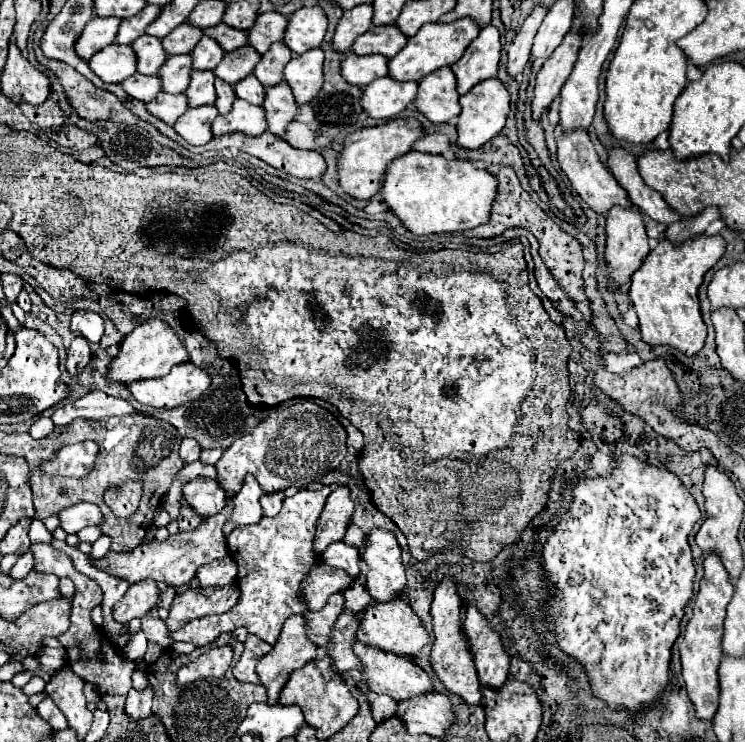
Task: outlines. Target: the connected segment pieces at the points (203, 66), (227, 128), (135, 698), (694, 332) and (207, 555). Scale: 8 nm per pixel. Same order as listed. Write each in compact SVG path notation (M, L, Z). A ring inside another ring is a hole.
M201 38L201 42L197 42L191 52L191 70L213 70L223 54L225 50L219 50L215 42L211 42L209 38Z
M237 100L225 116L217 116L211 124L211 132L215 136L227 132L243 132L243 134L263 134L267 130L267 122L263 120L261 106L253 106L249 102Z
M151 686L145 688L143 692L131 690L131 692L127 694L125 714L127 714L131 720L141 720L141 718L151 716L151 700L153 700L153 690L151 690Z
M697 236L683 246L671 246L669 240L661 240L659 246L649 252L643 266L635 272L631 282L631 300L639 316L639 330L649 346L671 346L685 356L695 356L707 338L707 326L699 312L697 290L703 284L707 270L711 270L725 252L725 240L721 236Z
M227 500L225 510L221 510L215 518L203 520L203 524L193 532L179 532L175 536L169 536L169 540L165 540L165 542L153 540L151 544L141 544L133 552L123 552L123 554L109 552L103 560L93 562L93 566L109 572L111 576L125 578L131 584L145 580L145 578L153 578L153 580L165 582L169 586L187 584L195 576L199 566L219 560L219 558L225 558L229 554L227 542L223 536L223 524L227 522L227 514L231 514L231 500Z

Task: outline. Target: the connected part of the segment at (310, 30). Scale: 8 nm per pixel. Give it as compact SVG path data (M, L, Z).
M303 6L295 10L285 28L283 42L295 54L303 54L311 48L321 46L323 34L327 32L327 18L319 6Z

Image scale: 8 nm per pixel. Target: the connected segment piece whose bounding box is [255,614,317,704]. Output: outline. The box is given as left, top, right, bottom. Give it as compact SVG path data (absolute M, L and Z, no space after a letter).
M301 614L291 616L283 624L277 642L271 646L271 650L263 658L259 658L259 662L255 666L255 672L259 676L259 684L267 688L267 704L275 704L279 700L279 692L285 686L285 682L289 680L293 670L301 668L303 664L307 664L315 658L317 658L317 646L313 642L307 642L307 624L303 622L303 616Z

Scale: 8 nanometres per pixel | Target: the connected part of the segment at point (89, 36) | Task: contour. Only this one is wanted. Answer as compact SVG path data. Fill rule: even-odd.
M91 18L75 40L75 54L83 60L89 60L91 54L99 52L103 46L113 44L119 22L119 18Z

